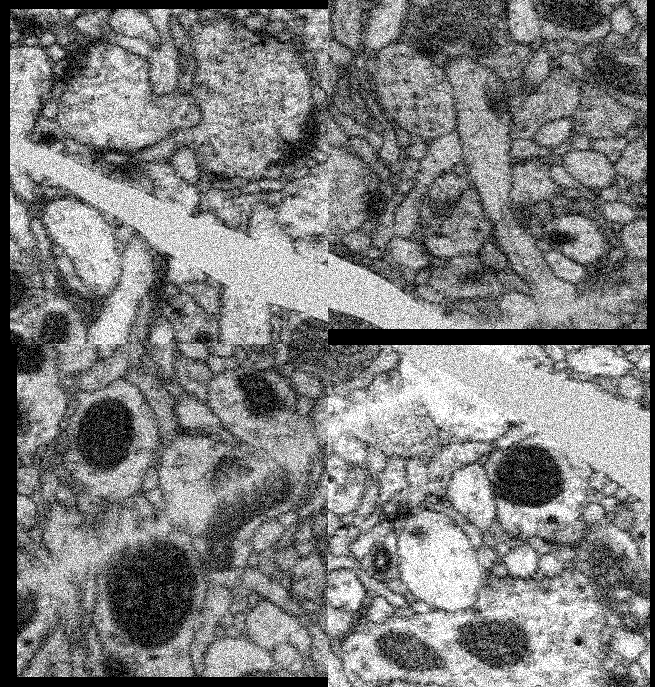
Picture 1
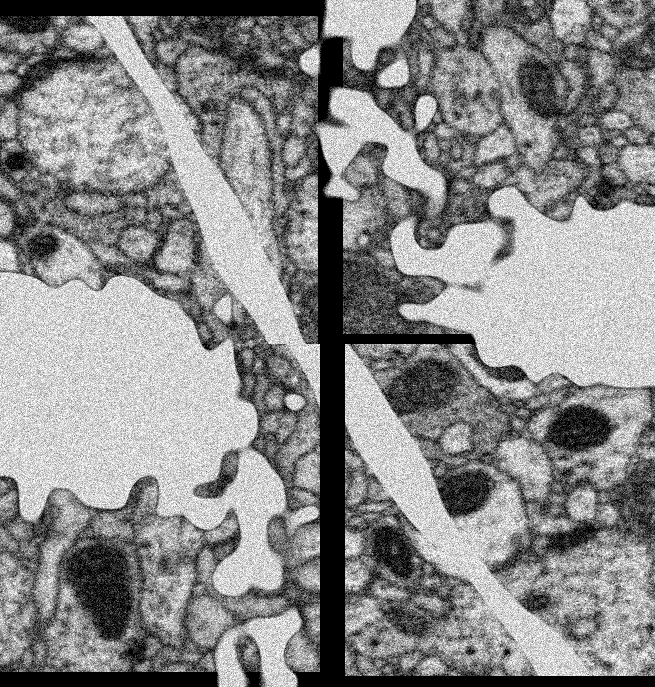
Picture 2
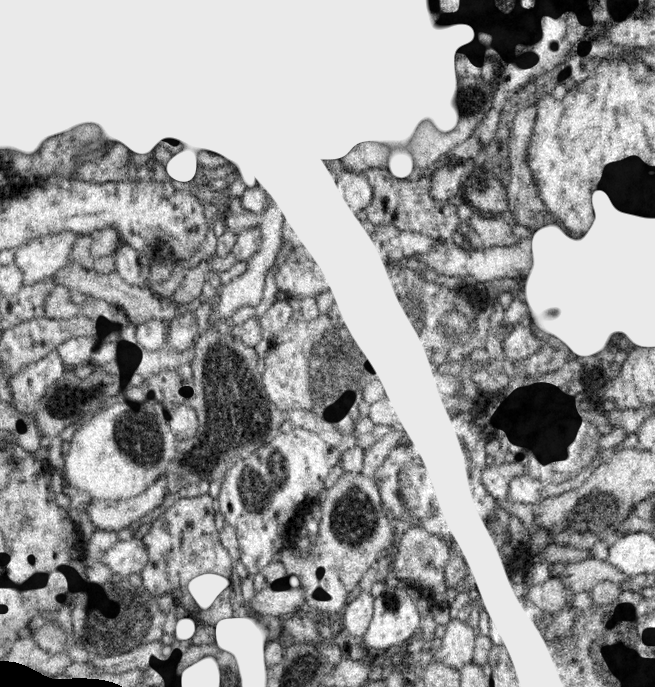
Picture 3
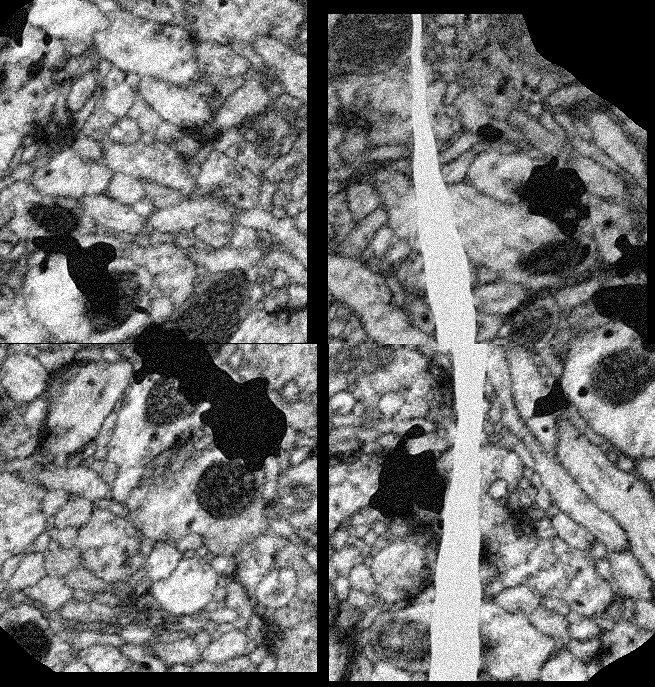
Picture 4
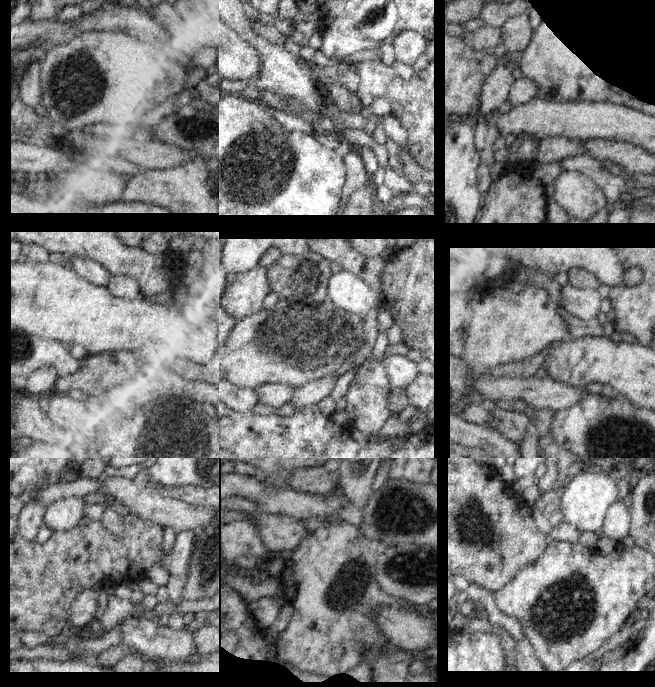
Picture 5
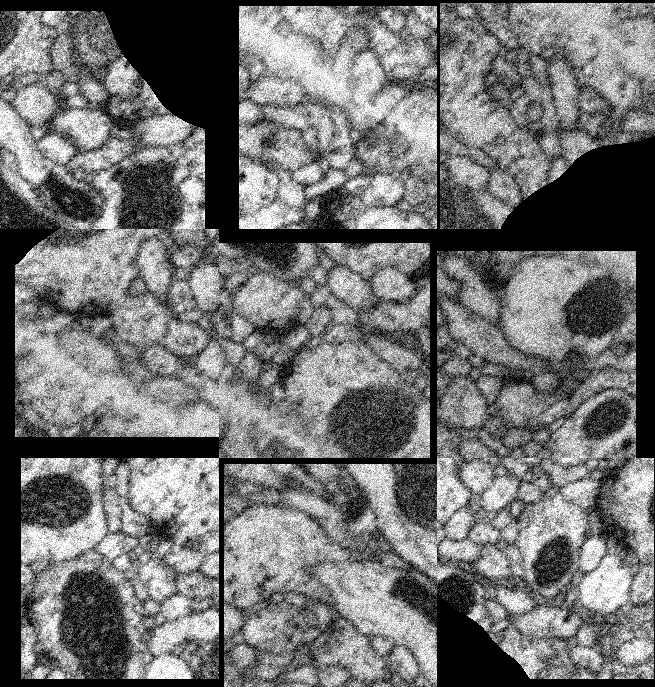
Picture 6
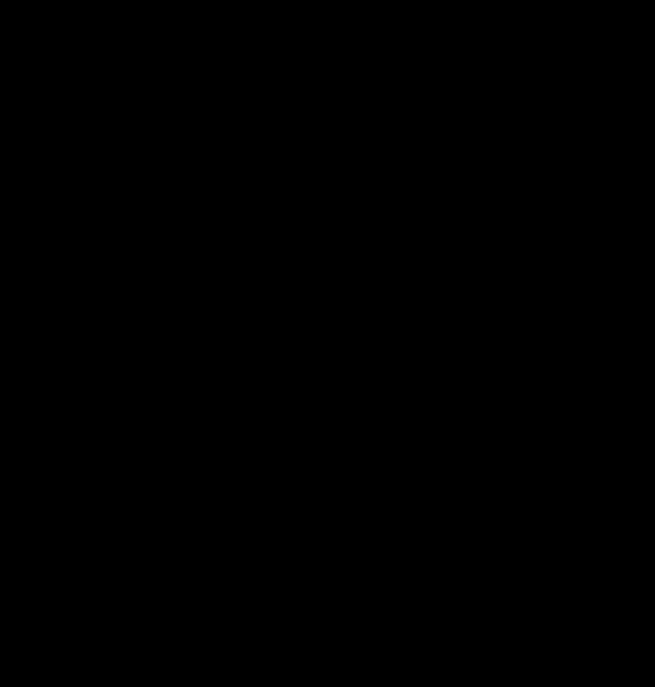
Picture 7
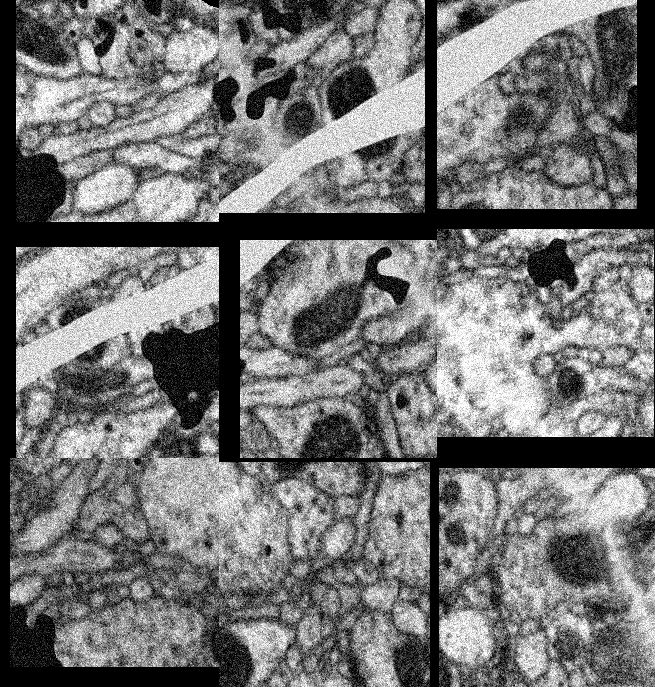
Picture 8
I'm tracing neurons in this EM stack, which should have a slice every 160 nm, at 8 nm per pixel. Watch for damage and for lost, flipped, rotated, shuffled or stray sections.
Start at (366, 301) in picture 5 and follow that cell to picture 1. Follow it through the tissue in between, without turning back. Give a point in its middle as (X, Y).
(523, 20)

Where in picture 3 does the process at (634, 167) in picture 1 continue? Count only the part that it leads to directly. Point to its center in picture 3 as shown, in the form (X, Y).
(436, 678)

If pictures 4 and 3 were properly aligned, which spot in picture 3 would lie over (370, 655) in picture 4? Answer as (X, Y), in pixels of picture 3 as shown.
(596, 538)

